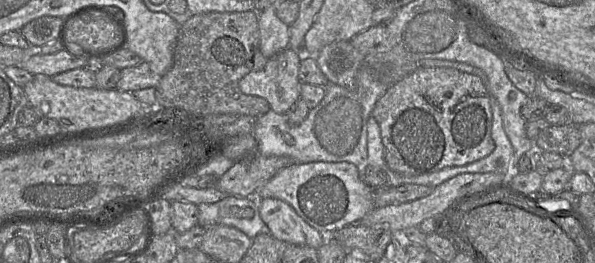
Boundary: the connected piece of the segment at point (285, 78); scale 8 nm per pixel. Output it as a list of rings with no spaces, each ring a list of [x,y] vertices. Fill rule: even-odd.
[[[287,48],[268,59],[265,67],[256,72],[250,72],[239,81],[239,89],[246,95],[264,98],[273,112],[286,114],[300,97],[300,80],[298,78],[302,54]]]

